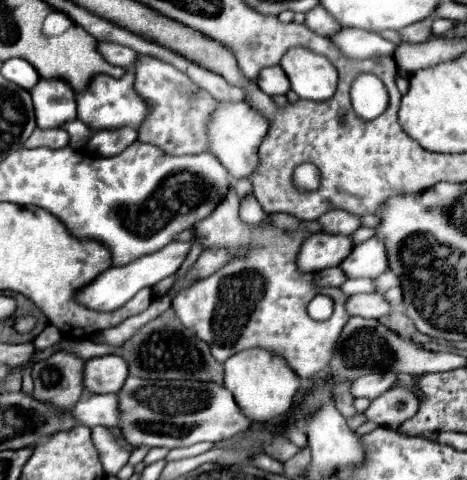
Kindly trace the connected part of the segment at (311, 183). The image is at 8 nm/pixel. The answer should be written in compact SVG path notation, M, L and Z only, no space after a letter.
M300 164L292 174L292 182L300 192L314 192L320 186L320 170L314 164Z

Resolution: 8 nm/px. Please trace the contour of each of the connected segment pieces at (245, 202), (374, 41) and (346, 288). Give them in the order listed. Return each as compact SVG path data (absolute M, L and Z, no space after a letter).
M248 194L240 198L240 218L248 224L262 224L268 218L268 214L264 214L264 210L258 206L254 194Z
M342 28L332 42L350 58L384 58L396 50L394 42L360 28Z
M366 278L346 280L340 288L342 288L342 292L344 292L346 296L354 296L354 294L362 294L362 292L376 292L374 280L366 280Z

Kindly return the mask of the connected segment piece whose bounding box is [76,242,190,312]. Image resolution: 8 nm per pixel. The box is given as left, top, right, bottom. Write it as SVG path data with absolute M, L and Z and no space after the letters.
M172 242L158 252L152 252L148 256L142 256L140 260L134 260L132 264L126 264L126 266L120 266L120 268L112 266L110 270L102 272L92 284L88 284L84 290L80 290L80 294L76 294L76 300L80 304L84 304L86 308L92 308L92 310L100 310L100 312L116 310L116 308L124 306L142 288L154 286L160 280L176 274L178 268L182 266L182 262L186 260L188 252L190 252L190 242Z

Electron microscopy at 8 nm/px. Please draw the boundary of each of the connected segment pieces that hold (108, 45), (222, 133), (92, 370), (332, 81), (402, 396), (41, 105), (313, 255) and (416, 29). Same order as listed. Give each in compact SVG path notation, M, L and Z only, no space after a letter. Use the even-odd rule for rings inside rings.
M98 42L98 50L100 50L100 54L104 54L104 60L108 60L110 64L122 66L126 70L132 68L134 58L136 58L134 50L118 46L118 44L112 44L112 42Z
M246 100L238 102L218 102L216 110L212 112L212 118L208 120L208 150L224 164L224 168L230 172L234 180L248 178L258 166L258 146L264 140L264 116L258 116L258 112L252 112L248 108Z
M110 354L92 358L84 368L84 386L94 394L118 392L128 378L128 364L122 356Z
M294 46L290 48L280 66L284 68L292 90L306 100L328 100L336 92L338 72L334 64L310 48Z
M394 386L382 396L374 398L370 408L364 412L366 418L384 428L398 430L398 426L418 412L420 398L408 386Z
M40 78L30 94L40 128L58 128L76 118L76 92L66 80Z
M312 234L300 248L298 254L298 268L302 272L320 272L324 268L340 266L344 258L352 252L354 244L350 236L342 234ZM304 268L320 268L320 270L304 270Z
M426 18L422 22L410 24L408 28L402 28L400 30L400 38L402 38L402 42L408 42L408 44L424 42L430 36L430 26L432 26L432 18Z

